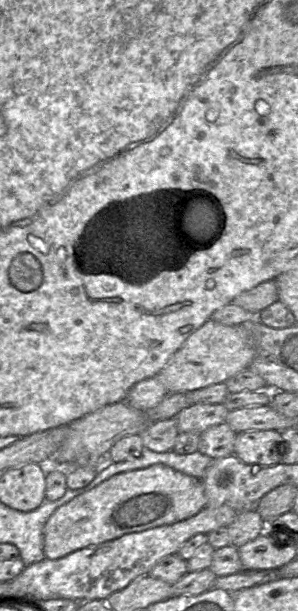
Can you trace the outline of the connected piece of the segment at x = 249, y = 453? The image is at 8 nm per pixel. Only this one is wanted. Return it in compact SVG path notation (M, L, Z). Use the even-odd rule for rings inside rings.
M252 430L237 433L234 455L250 465L272 466L281 463L277 452L277 442L281 441L281 431Z

